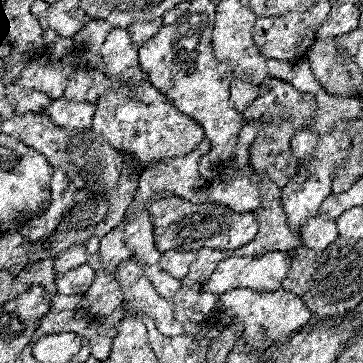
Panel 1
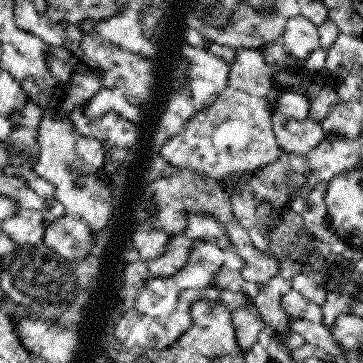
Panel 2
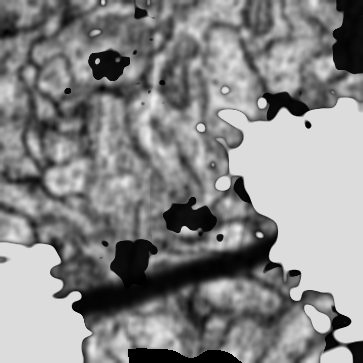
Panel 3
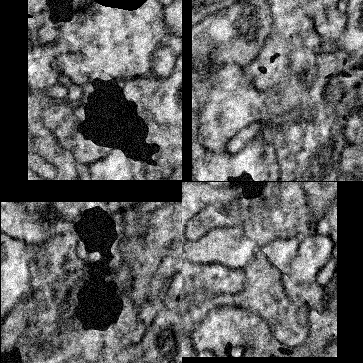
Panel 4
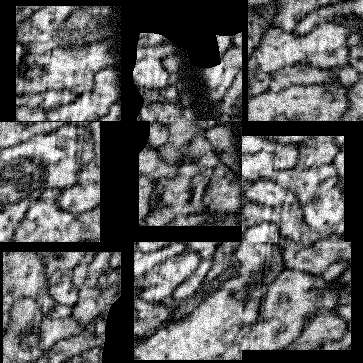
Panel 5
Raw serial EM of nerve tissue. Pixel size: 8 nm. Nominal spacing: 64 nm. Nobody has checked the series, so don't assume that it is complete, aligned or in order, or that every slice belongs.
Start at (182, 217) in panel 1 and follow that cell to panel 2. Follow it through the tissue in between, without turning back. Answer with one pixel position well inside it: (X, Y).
(161, 206)

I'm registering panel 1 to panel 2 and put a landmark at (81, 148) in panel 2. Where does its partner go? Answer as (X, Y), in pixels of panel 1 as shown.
(312, 140)

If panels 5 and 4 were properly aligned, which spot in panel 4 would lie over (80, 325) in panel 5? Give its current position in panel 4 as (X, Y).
(353, 57)

